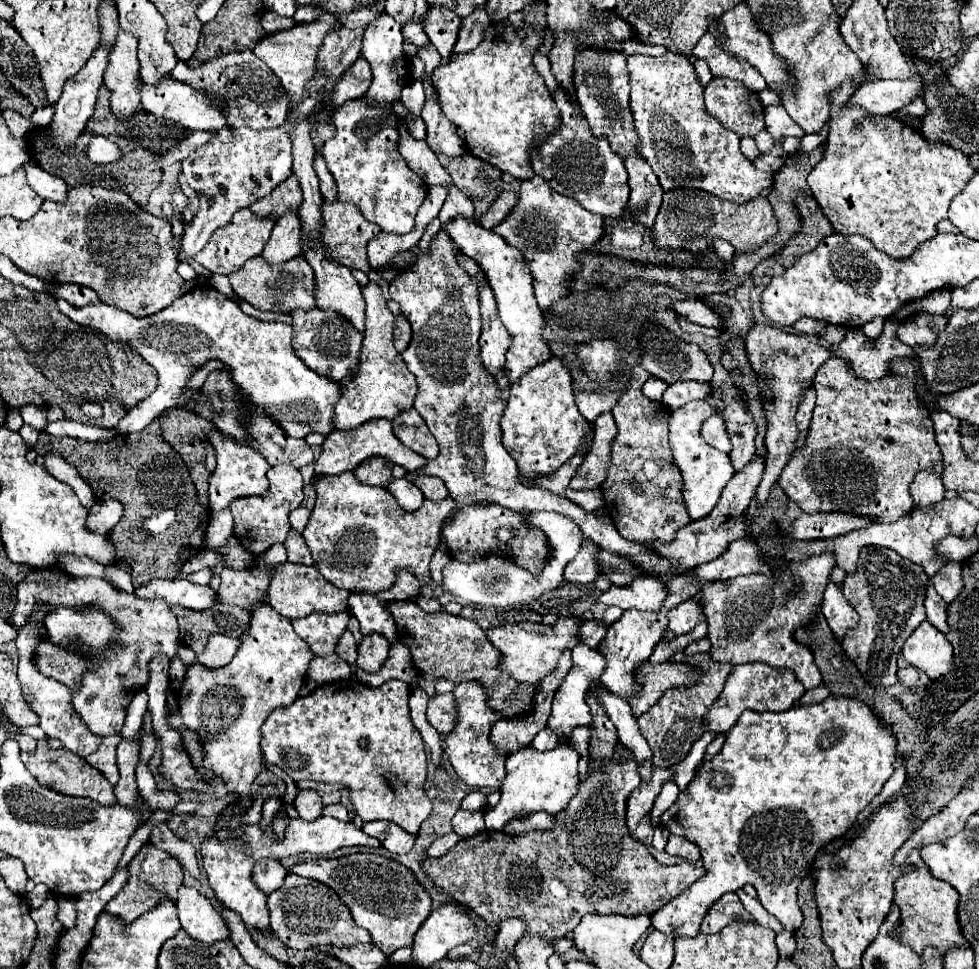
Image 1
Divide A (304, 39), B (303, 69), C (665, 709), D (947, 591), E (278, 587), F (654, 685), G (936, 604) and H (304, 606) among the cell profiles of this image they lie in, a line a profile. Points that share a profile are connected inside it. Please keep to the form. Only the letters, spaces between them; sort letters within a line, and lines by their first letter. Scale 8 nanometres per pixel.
A B
C
D
E H
F
G

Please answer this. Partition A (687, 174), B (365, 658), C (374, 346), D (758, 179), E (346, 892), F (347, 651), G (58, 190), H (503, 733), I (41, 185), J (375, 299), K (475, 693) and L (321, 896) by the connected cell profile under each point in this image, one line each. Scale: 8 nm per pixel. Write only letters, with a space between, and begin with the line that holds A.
A D
B
C J
E
F
G I
H
K
L

